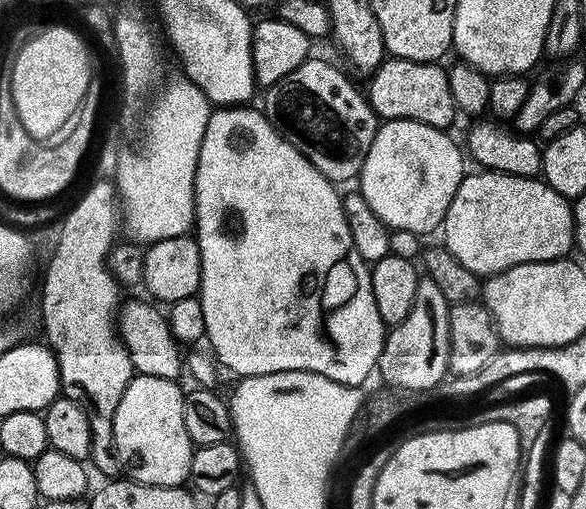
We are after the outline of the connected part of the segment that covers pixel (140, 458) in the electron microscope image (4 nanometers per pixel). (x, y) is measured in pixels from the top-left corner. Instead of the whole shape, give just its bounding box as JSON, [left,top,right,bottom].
[114,373,195,485]

